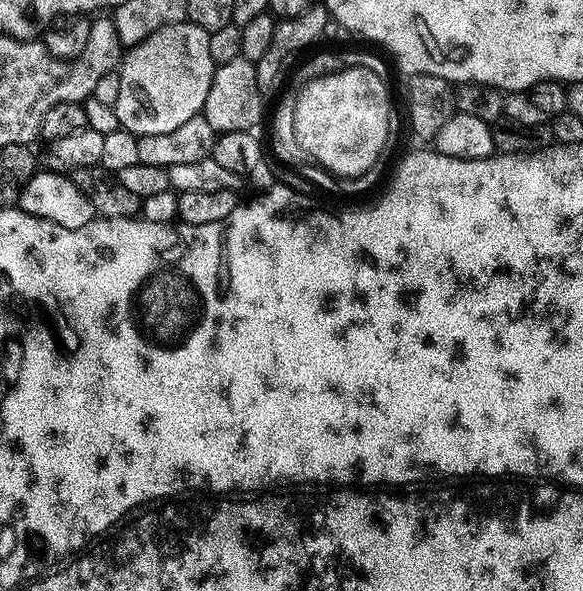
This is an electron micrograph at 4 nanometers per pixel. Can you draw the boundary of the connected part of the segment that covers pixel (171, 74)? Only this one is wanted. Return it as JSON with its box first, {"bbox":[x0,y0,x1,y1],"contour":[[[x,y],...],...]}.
{"bbox":[113,19,216,138],"contour":[[[187,19],[160,27],[160,31],[148,35],[148,39],[125,50],[120,68],[117,70],[120,95],[116,95],[116,103],[113,106],[121,128],[127,129],[137,138],[158,135],[164,131],[176,131],[176,127],[188,123],[188,119],[199,116],[205,110],[208,87],[212,87],[216,68],[212,51],[208,51],[210,34],[211,30]]]}

